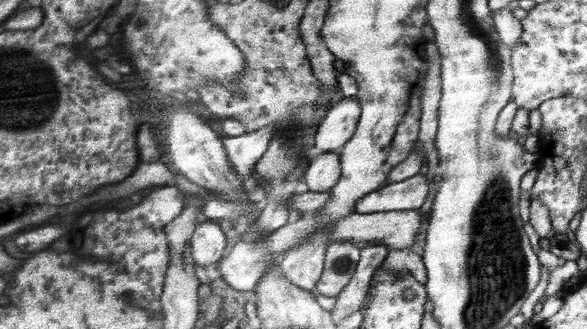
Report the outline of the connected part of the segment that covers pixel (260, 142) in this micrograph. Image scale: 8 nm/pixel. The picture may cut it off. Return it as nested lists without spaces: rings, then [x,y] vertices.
[[[269,124],[239,137],[222,136],[229,164],[239,176],[243,176],[243,179],[251,177],[257,161],[267,151],[275,133],[275,124]]]

